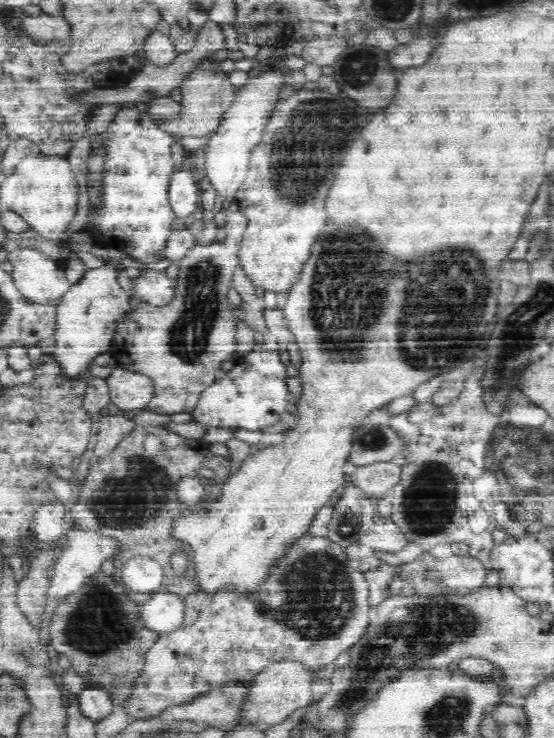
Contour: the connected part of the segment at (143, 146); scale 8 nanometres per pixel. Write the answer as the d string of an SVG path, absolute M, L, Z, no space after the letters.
M131 108L120 109L114 119L110 122L108 127L105 128L103 132L98 132L94 135L94 142L87 142L91 145L92 155L102 155L102 168L100 172L91 172L89 169L86 175L86 180L88 182L88 192L90 196L89 200L89 214L87 217L87 222L83 230L85 230L90 236L92 236L93 242L99 244L100 247L117 247L124 250L126 256L138 260L144 264L156 264L162 259L166 258L165 252L167 249L167 244L172 232L172 220L175 218L175 210L169 201L169 184L170 184L170 174L172 174L174 163L172 161L172 141L174 135L172 133L166 132L164 128L161 128L159 122L157 122L147 110L135 110Z

